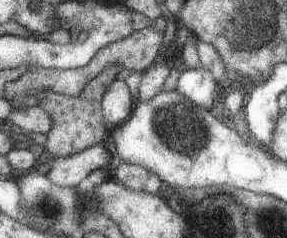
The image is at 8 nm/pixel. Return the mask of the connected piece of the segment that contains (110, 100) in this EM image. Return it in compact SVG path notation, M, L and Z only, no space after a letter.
M114 80L110 83L106 88L101 107L108 128L114 129L130 117L134 101L124 80Z

